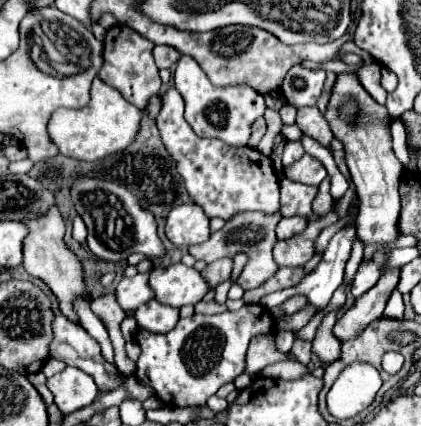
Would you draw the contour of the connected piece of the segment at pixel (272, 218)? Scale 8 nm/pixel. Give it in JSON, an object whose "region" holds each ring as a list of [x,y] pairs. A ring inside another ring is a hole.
{"region":[[[242,212],[234,218],[230,218],[224,228],[220,228],[218,232],[212,232],[210,238],[204,242],[204,244],[198,244],[198,246],[190,246],[190,254],[196,258],[196,260],[202,260],[206,264],[212,264],[224,256],[228,258],[234,258],[236,254],[244,252],[248,256],[248,262],[242,270],[242,278],[240,278],[240,286],[244,290],[250,290],[250,288],[256,288],[260,286],[262,282],[266,282],[268,278],[272,278],[276,272],[278,272],[278,264],[276,260],[272,260],[272,248],[278,240],[276,236],[276,224],[282,220],[282,214],[276,212],[276,214],[266,214],[266,212]]]}

